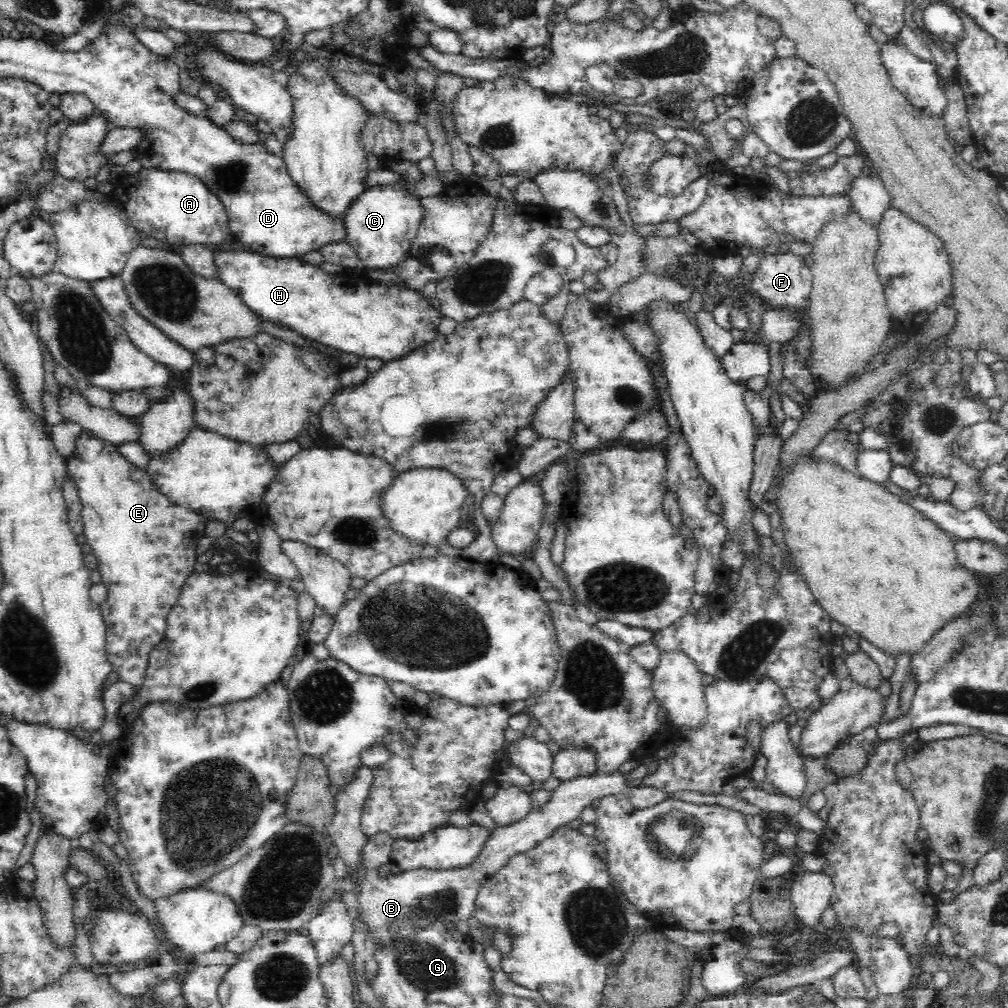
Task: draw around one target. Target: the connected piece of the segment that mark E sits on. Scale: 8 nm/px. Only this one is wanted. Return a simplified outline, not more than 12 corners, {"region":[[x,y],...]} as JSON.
{"region":[[118,445],[66,460],[107,590],[106,656],[138,688],[210,519]]}

